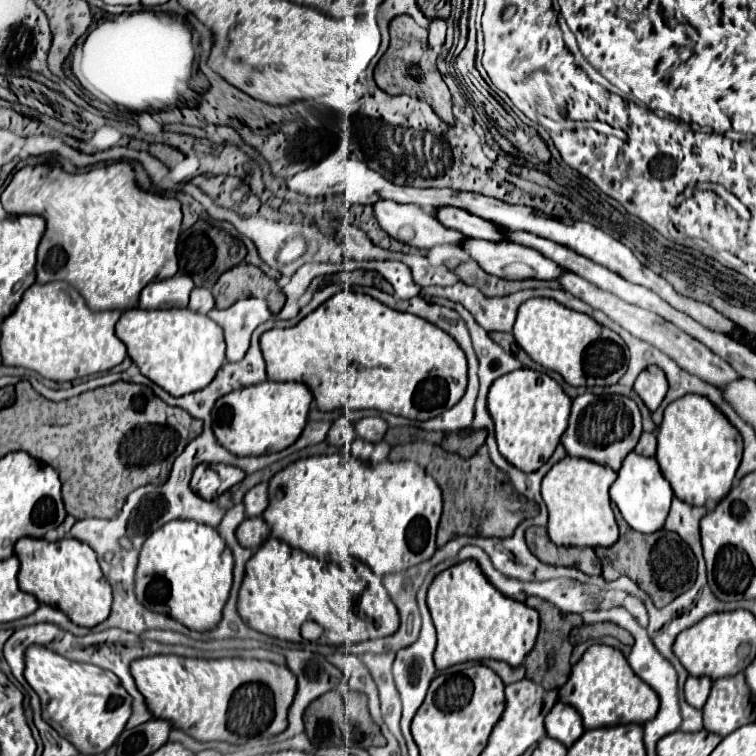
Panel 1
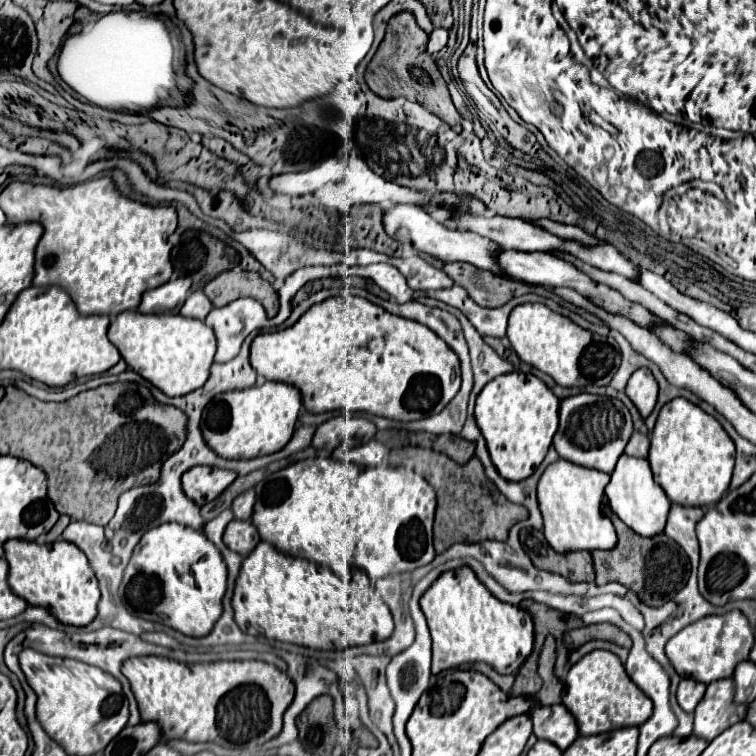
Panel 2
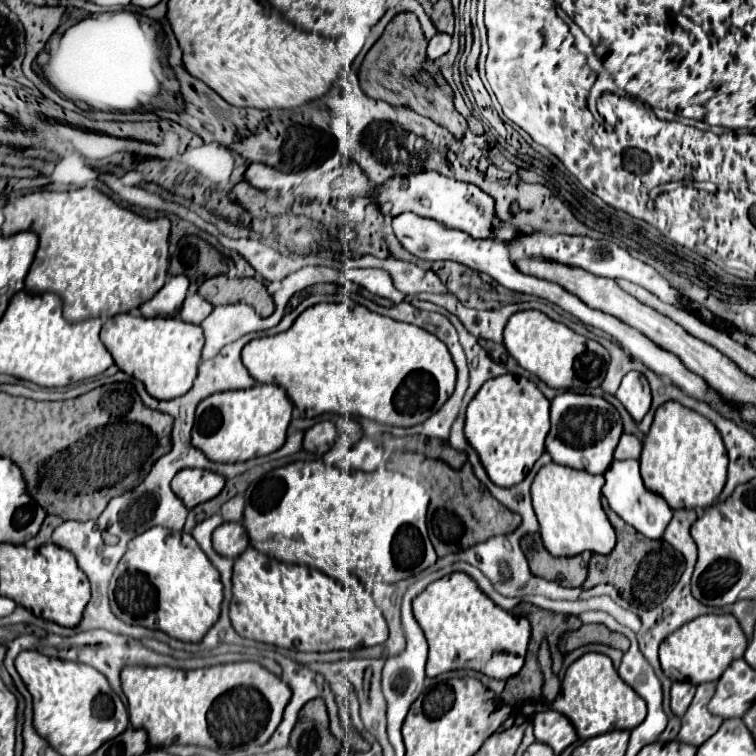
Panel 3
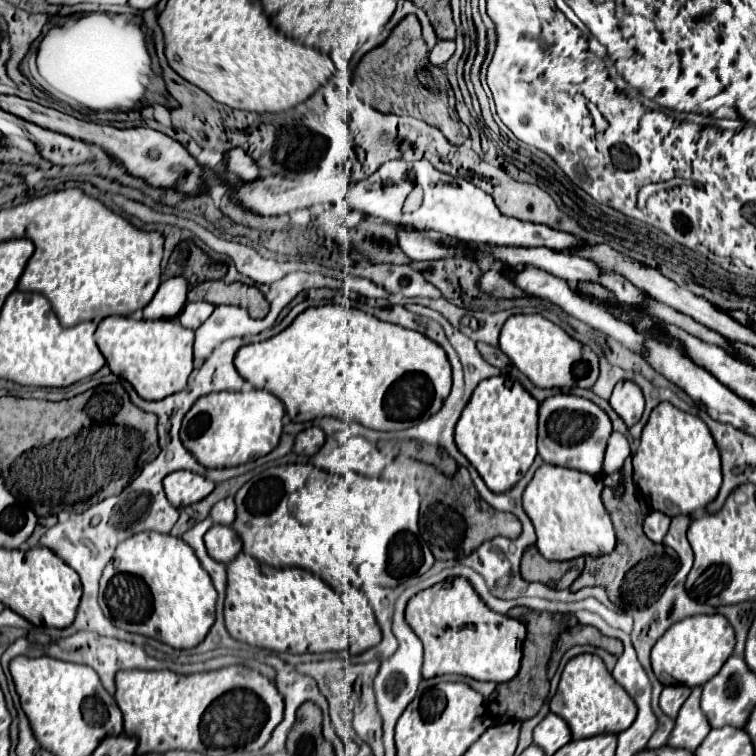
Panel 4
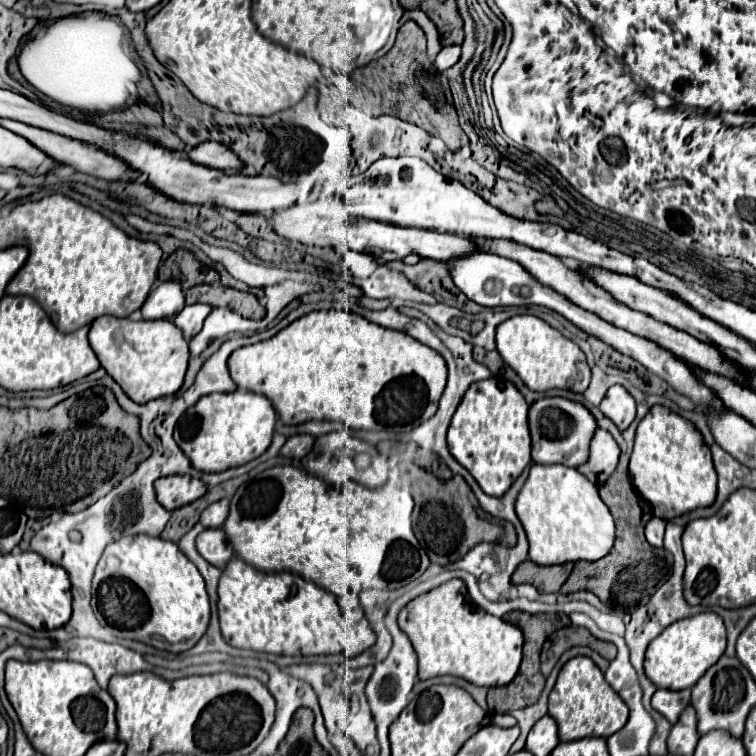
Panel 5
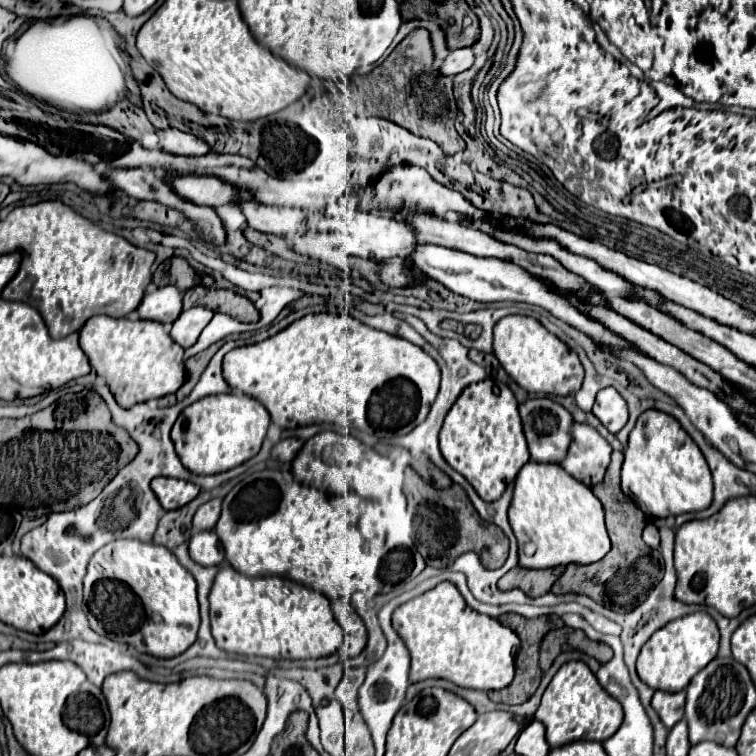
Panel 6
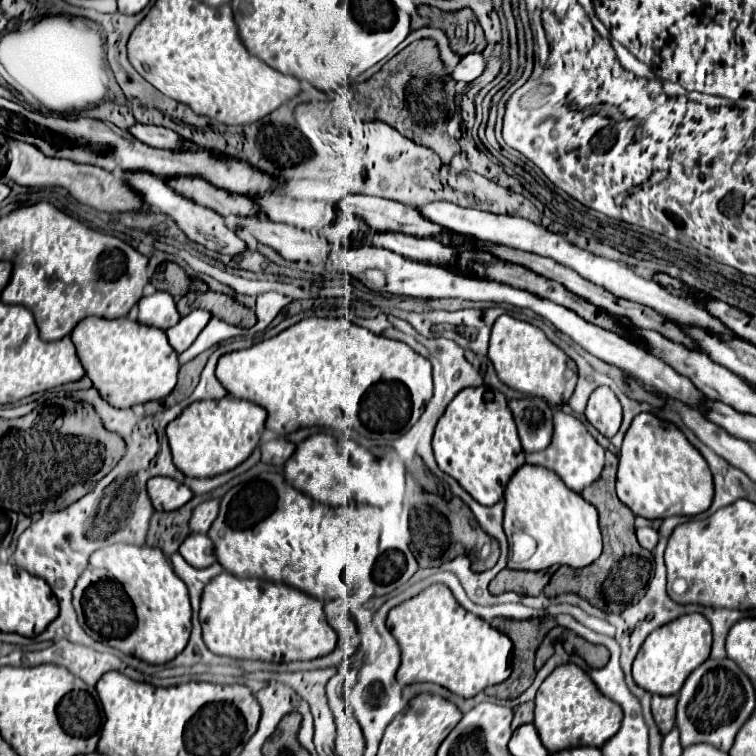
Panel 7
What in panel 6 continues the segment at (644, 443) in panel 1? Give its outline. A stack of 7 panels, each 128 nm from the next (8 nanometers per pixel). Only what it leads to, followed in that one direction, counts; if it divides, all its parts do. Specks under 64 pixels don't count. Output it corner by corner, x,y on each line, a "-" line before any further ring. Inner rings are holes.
576,422
572,426
572,444
568,456
560,462
560,466
570,476
592,488
600,484
600,480
604,480
610,456
612,446
600,436
600,432
590,424

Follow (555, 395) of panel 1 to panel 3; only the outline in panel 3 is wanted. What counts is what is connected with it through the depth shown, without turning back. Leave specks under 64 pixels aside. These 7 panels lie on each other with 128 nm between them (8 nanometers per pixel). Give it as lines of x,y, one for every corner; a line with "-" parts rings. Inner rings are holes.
504,374
484,382
466,410
466,438
480,454
480,460
498,486
514,486
526,478
544,452
550,428
550,400
530,380

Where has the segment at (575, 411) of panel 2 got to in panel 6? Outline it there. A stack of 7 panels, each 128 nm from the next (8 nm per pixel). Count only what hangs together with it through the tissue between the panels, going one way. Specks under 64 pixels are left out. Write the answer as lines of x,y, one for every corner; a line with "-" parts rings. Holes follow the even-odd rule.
534,398
520,404
520,416
522,416
522,426
524,426
532,460
544,462
544,464
558,464
558,460
564,460
568,452
568,444
572,440
570,438
570,430
574,424
572,414
562,404
550,398

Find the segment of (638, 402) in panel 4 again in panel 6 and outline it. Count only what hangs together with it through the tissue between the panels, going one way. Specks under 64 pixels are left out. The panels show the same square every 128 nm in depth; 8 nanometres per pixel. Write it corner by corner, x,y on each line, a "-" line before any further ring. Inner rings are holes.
604,388
598,392
592,412
612,434
616,434
628,422
628,404
614,388

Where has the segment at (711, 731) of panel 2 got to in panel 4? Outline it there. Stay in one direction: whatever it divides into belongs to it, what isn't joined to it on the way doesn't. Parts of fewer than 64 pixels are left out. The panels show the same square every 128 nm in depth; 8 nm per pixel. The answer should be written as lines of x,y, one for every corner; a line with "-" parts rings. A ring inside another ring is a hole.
696,686
678,712
676,726
668,738
668,746
694,752
710,730
712,726
708,724
708,720
704,720
704,714
700,712
700,686

